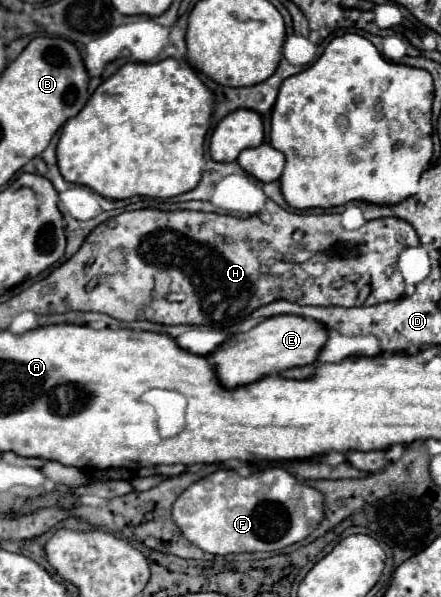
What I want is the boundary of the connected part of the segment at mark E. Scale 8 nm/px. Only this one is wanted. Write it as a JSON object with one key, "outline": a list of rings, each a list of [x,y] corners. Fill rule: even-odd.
{"outline":[[[284,314],[284,316],[266,318],[244,334],[230,336],[224,344],[218,346],[218,352],[214,352],[210,360],[216,366],[222,386],[236,388],[260,380],[264,376],[282,372],[286,368],[314,364],[326,342],[328,342],[328,328],[324,324],[312,318]]]}

